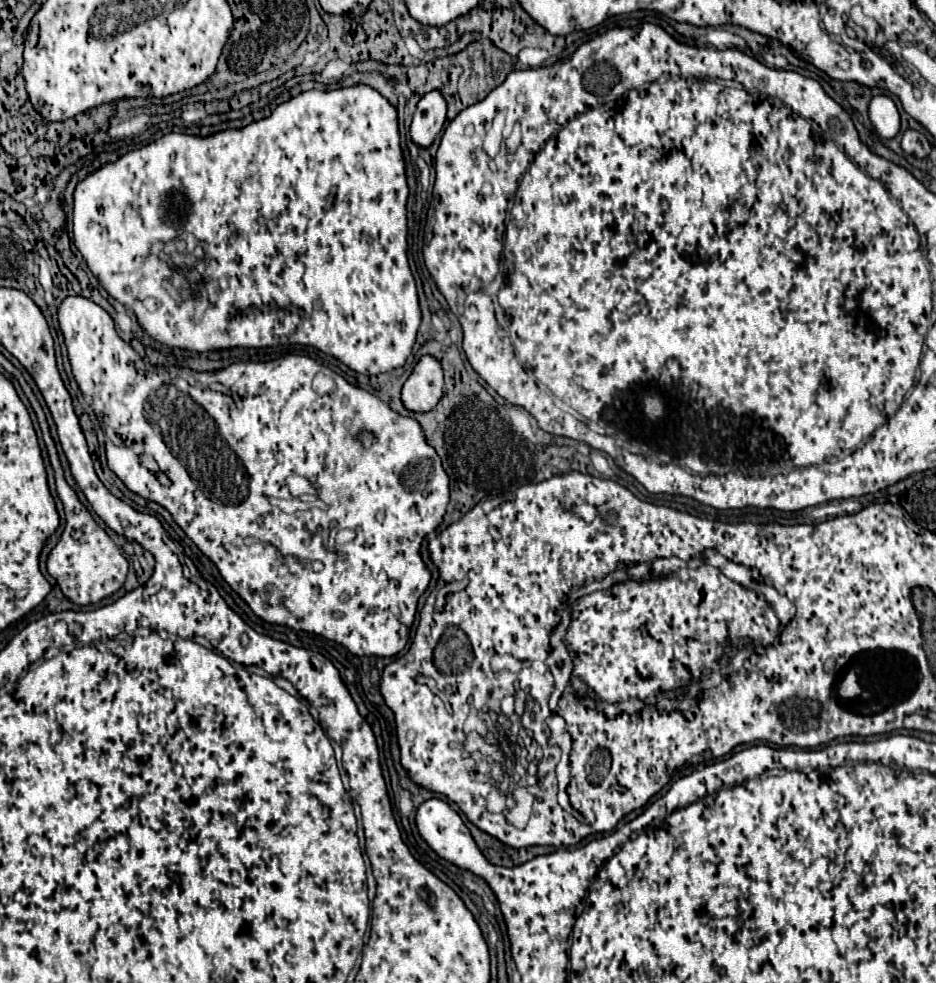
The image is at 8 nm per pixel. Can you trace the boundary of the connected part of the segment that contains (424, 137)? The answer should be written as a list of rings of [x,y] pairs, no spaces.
[[[440,90],[424,94],[416,106],[410,136],[418,146],[430,146],[446,120],[446,100]]]

